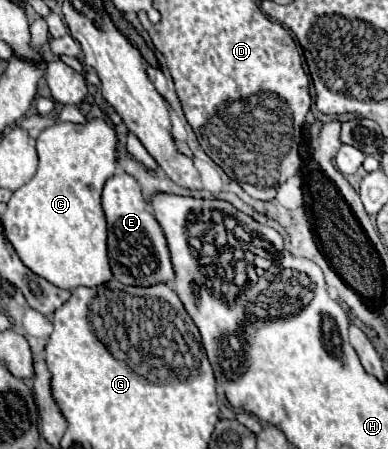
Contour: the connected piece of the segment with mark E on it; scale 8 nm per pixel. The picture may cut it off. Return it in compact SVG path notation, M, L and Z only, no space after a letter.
M117 173L107 179L103 189L103 211L107 219L107 253L111 273L123 285L157 285L171 283L175 271L171 265L167 239L161 225L155 221L149 203L141 195L141 187L135 177L127 173Z

